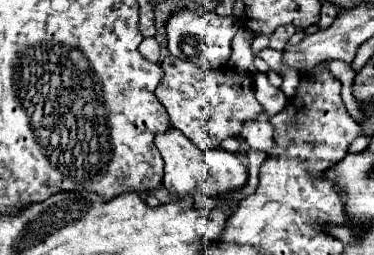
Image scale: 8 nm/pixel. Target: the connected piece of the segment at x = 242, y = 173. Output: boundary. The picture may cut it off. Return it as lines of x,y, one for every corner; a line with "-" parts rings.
171,128
167,134
159,134
159,138
155,138
155,146
165,162
163,186
167,188
167,192
177,198
193,196
195,208
199,210
207,212
219,208
221,204
227,204
227,194
241,190
247,182
247,170
241,156
225,150
213,150
205,154
197,146
191,146
191,140
175,128

